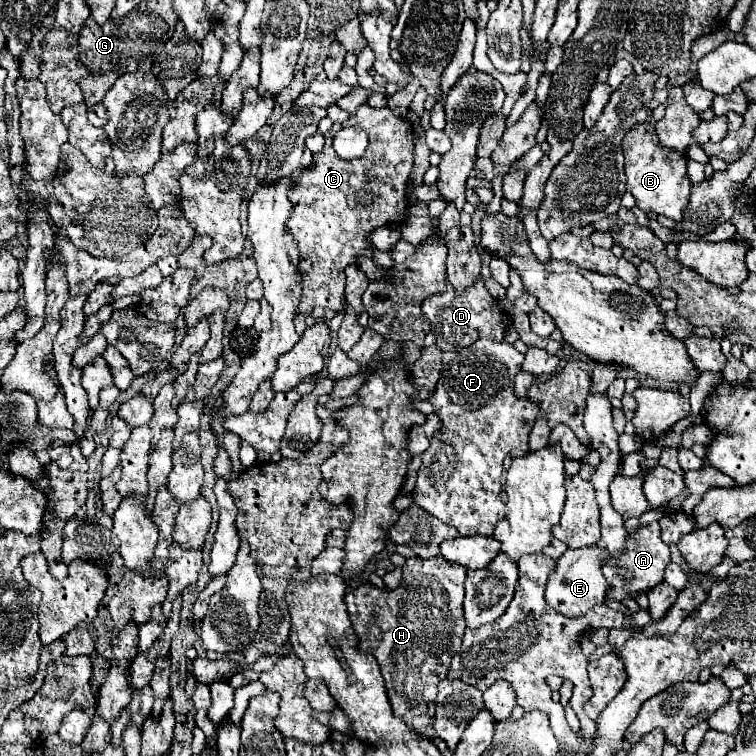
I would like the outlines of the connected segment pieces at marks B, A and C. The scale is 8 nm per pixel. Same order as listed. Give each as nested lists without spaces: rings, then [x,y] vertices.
[[[639,123],[625,133],[623,155],[625,155],[627,191],[635,197],[637,207],[643,209],[645,213],[653,211],[673,221],[683,221],[683,211],[685,205],[689,203],[689,191],[691,191],[691,179],[687,175],[687,157],[683,157],[683,153],[675,153],[673,149],[663,149],[651,123]]]
[[[653,521],[649,525],[641,525],[635,533],[627,535],[627,545],[623,549],[623,557],[613,557],[603,563],[602,572],[609,585],[607,597],[615,601],[623,601],[627,597],[637,597],[643,591],[649,591],[657,583],[663,581],[663,571],[669,563],[669,547],[659,537],[659,523]]]
[[[363,105],[349,115],[349,127],[361,127],[369,135],[369,145],[359,159],[339,159],[332,140],[339,130],[336,125],[325,135],[325,147],[313,155],[313,165],[301,173],[297,187],[289,191],[293,205],[303,205],[301,213],[293,213],[289,231],[297,231],[299,271],[302,273],[302,295],[299,313],[311,315],[315,307],[339,311],[345,289],[345,267],[367,255],[367,233],[381,225],[401,223],[407,217],[405,183],[409,179],[415,147],[413,129],[407,119],[395,117],[389,107],[373,109]]]

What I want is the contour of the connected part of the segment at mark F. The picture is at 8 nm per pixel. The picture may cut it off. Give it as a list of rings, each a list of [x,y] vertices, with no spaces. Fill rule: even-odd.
[[[479,339],[473,345],[443,353],[443,369],[435,391],[427,399],[441,419],[441,427],[431,437],[431,445],[421,453],[423,463],[417,475],[415,489],[409,493],[413,503],[427,513],[455,527],[461,535],[493,535],[495,523],[505,517],[505,503],[501,501],[501,471],[503,459],[513,449],[529,449],[529,433],[539,415],[539,405],[529,397],[515,395],[515,375],[521,371],[523,355],[507,341]]]

